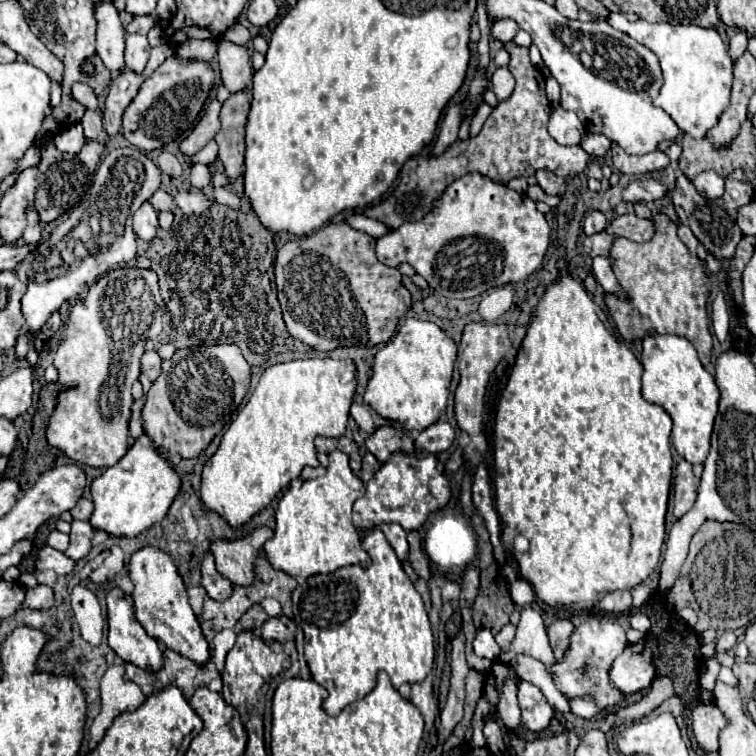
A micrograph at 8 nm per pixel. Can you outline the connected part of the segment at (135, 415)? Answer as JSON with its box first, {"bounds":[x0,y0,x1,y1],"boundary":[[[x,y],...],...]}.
{"bounds":[130,399,144,438],"boundary":[[[141,399],[134,401],[130,417],[130,436],[132,436],[132,438],[140,438],[140,436],[144,434],[144,426],[142,426],[141,418],[142,408],[143,401]]]}

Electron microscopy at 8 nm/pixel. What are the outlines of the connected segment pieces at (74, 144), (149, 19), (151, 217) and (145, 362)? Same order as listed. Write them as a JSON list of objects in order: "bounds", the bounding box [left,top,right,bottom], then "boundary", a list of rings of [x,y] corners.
[{"bounds":[54,122,86,154],"boundary":[[[80,122],[68,126],[66,130],[62,130],[60,134],[56,134],[54,138],[54,144],[60,152],[66,152],[66,154],[78,154],[82,150],[82,146],[86,144],[86,138],[84,138],[84,132],[82,132],[82,126]]]},{"bounds":[126,14,158,34],"boundary":[[[146,14],[146,16],[134,16],[134,20],[130,22],[130,26],[126,28],[126,32],[138,32],[138,34],[148,34],[154,24],[158,22],[158,16],[154,14]]]},{"bounds":[134,202,158,242],"boundary":[[[144,202],[134,212],[134,232],[144,242],[150,242],[156,236],[158,230],[158,212],[152,208],[150,202]]]},{"bounds":[140,350,162,390],"boundary":[[[156,350],[152,352],[144,352],[142,356],[142,372],[140,372],[140,382],[146,390],[150,390],[152,382],[160,376],[160,364],[162,364],[162,358]]]}]

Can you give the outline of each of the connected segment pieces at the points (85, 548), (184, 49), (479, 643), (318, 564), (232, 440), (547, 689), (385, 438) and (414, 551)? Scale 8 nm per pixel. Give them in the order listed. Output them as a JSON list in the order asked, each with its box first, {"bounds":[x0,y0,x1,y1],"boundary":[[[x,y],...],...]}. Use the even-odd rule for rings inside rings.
[{"bounds":[66,520,94,560],"boundary":[[[74,520],[72,530],[70,530],[70,546],[66,554],[74,560],[84,558],[92,550],[92,536],[94,536],[94,528],[90,522]]]},{"bounds":[176,40,221,102],"boundary":[[[192,40],[192,42],[184,42],[184,46],[176,46],[176,54],[182,56],[182,58],[211,62],[211,66],[216,72],[216,79],[206,102],[216,99],[216,89],[221,82],[218,62],[216,62],[217,46],[218,42],[216,40]]]},{"bounds":[472,628,500,660],"boundary":[[[480,628],[480,630],[478,630],[478,634],[476,634],[476,638],[474,638],[472,646],[474,646],[476,656],[480,656],[480,658],[496,660],[496,658],[498,658],[498,654],[500,654],[500,646],[496,644],[496,640],[494,640],[492,632],[490,632],[490,630],[486,630],[486,628]]]},{"bounds":[264,450,370,578],"boundary":[[[340,450],[330,454],[328,472],[322,478],[306,480],[302,486],[290,486],[276,508],[274,538],[264,544],[266,556],[276,570],[292,578],[330,574],[342,566],[368,566],[370,556],[360,546],[360,536],[352,524],[352,504],[364,496],[364,484],[352,474],[348,456]]]},{"bounds":[200,358,356,530],"boundary":[[[304,358],[270,366],[262,374],[246,406],[238,412],[236,420],[224,432],[216,454],[204,464],[200,486],[200,500],[204,502],[204,508],[224,518],[224,522],[228,522],[236,530],[244,526],[254,514],[264,510],[282,488],[286,488],[294,478],[302,474],[304,466],[314,468],[320,466],[316,458],[314,438],[344,436],[346,424],[350,420],[348,410],[352,404],[354,388],[356,388],[356,366],[352,360]]]},{"bounds":[510,654,570,712],"boundary":[[[520,654],[520,656],[516,656],[510,664],[516,668],[516,672],[518,672],[518,676],[520,676],[522,680],[536,684],[536,686],[544,692],[544,696],[548,698],[548,702],[550,702],[558,712],[570,712],[568,700],[560,694],[560,690],[556,690],[556,686],[554,686],[554,682],[552,682],[552,678],[548,676],[548,672],[546,672],[546,668],[544,668],[542,662],[538,662],[536,658],[530,658],[530,656],[526,656],[526,654]]]},{"bounds":[366,426,416,462],"boundary":[[[396,426],[378,428],[372,436],[368,436],[366,448],[378,458],[378,462],[388,462],[390,454],[394,454],[394,452],[404,452],[410,456],[416,452],[414,440]]]},{"bounds":[408,532,430,580],"boundary":[[[410,532],[410,534],[408,534],[408,542],[410,542],[410,564],[412,564],[414,572],[416,572],[420,578],[428,580],[428,578],[430,578],[430,562],[428,562],[428,558],[426,558],[424,550],[422,550],[422,542],[420,542],[418,532]]]}]

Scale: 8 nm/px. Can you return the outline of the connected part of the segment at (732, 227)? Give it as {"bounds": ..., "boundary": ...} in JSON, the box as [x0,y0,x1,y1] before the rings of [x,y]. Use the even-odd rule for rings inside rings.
{"bounds":[670,170,754,260],"boundary":[[[734,170],[726,178],[726,192],[716,200],[708,200],[708,198],[700,196],[696,192],[694,184],[686,176],[678,176],[676,186],[670,192],[670,198],[674,202],[674,208],[676,208],[676,214],[678,214],[680,222],[684,222],[692,230],[692,234],[702,242],[702,246],[706,248],[708,254],[716,256],[718,260],[730,260],[734,256],[736,244],[742,238],[742,230],[736,224],[736,214],[744,204],[754,200],[752,184],[746,180],[742,170]]]}

